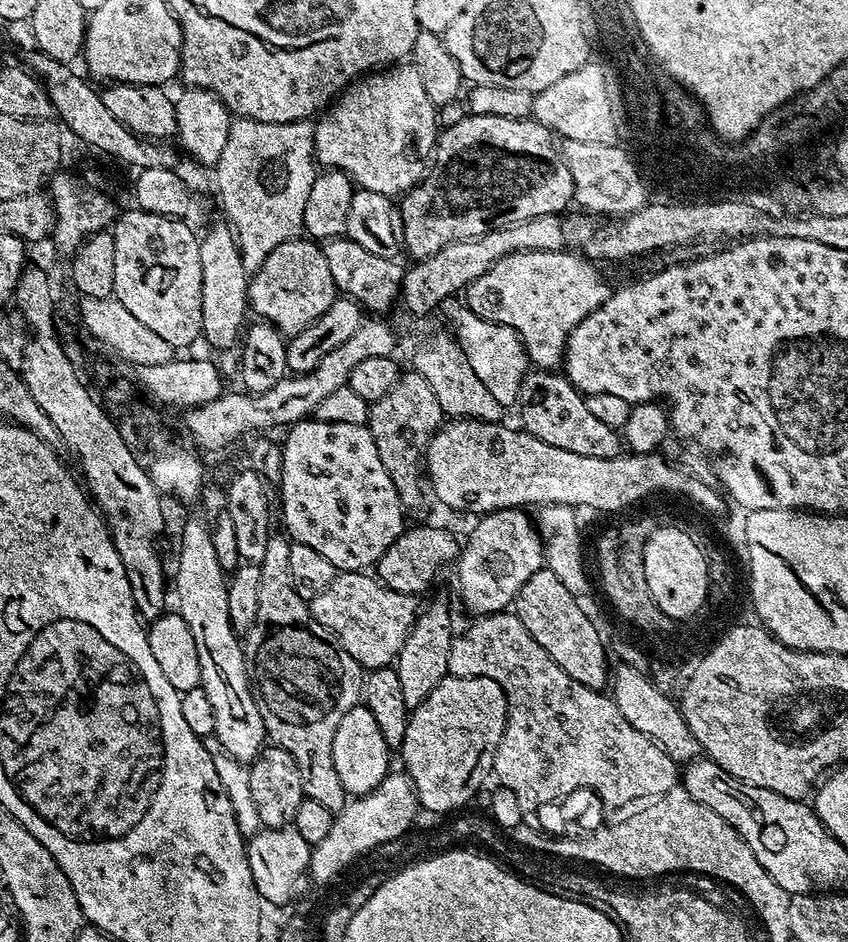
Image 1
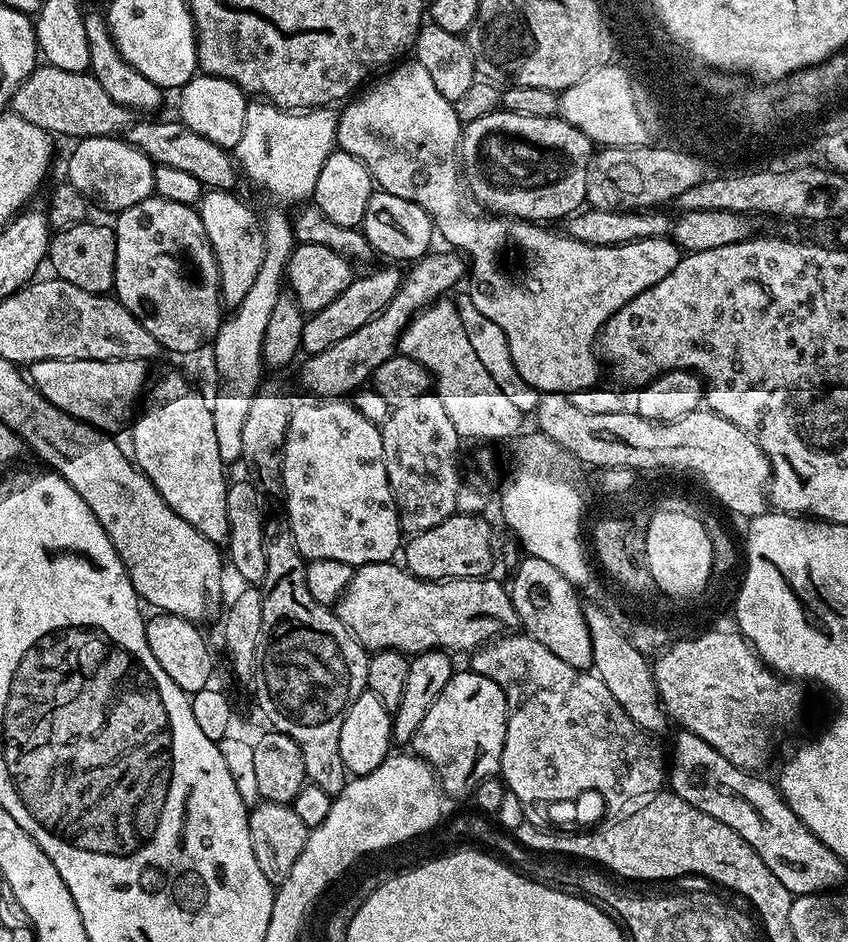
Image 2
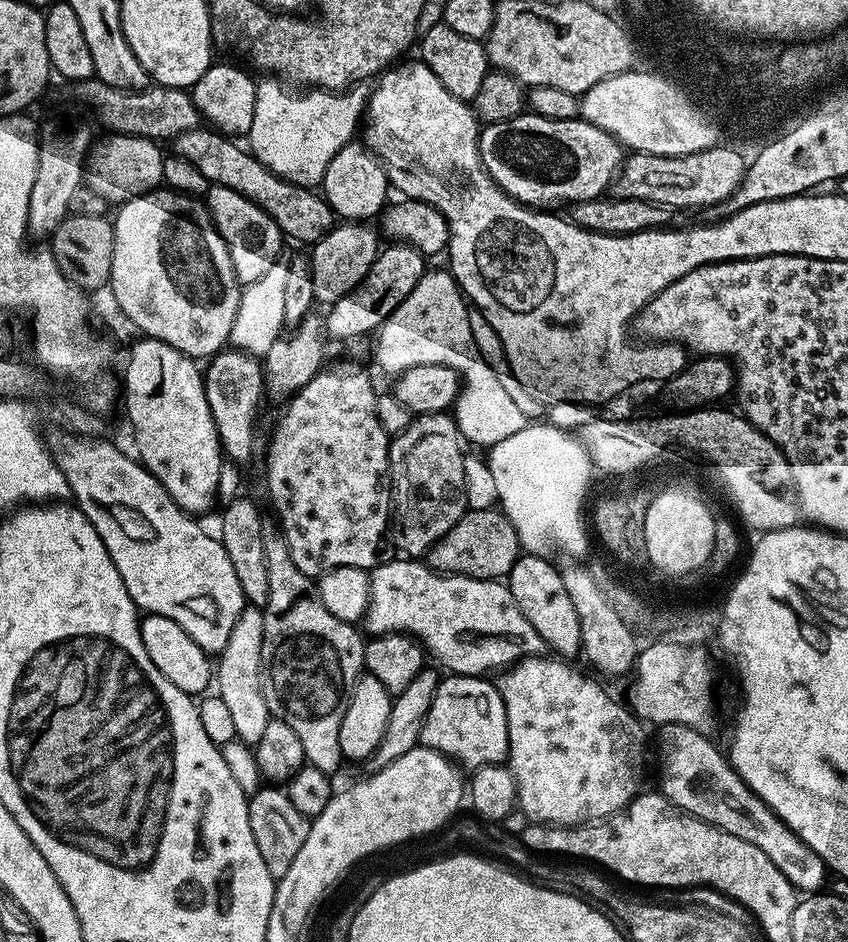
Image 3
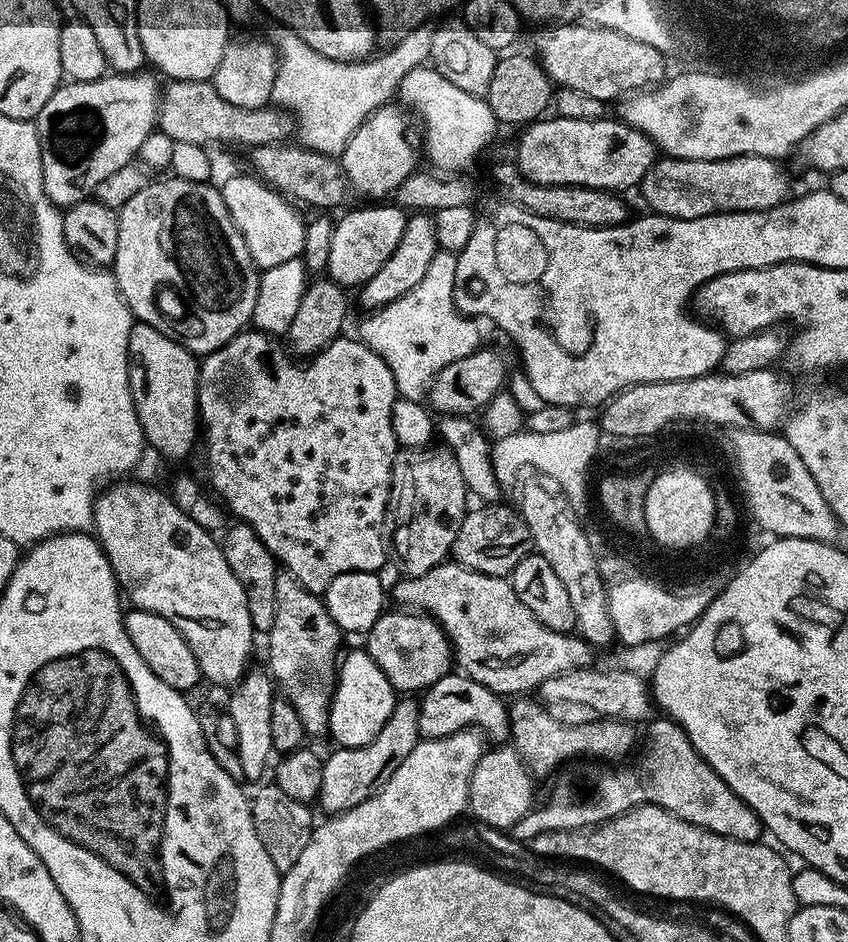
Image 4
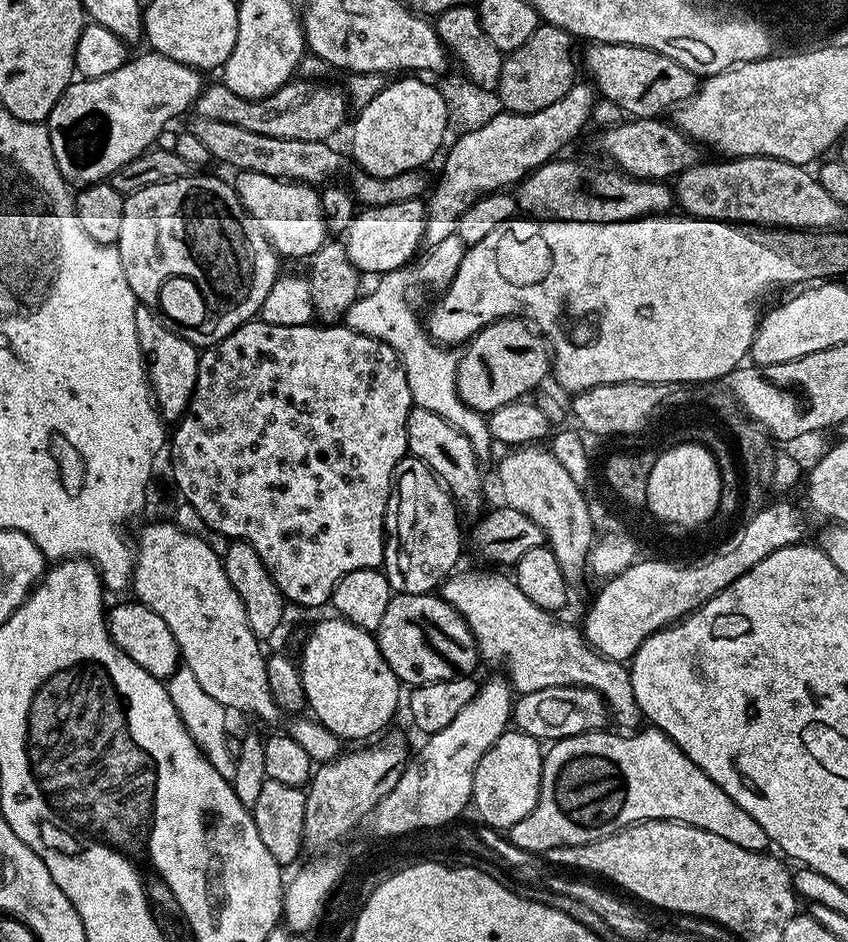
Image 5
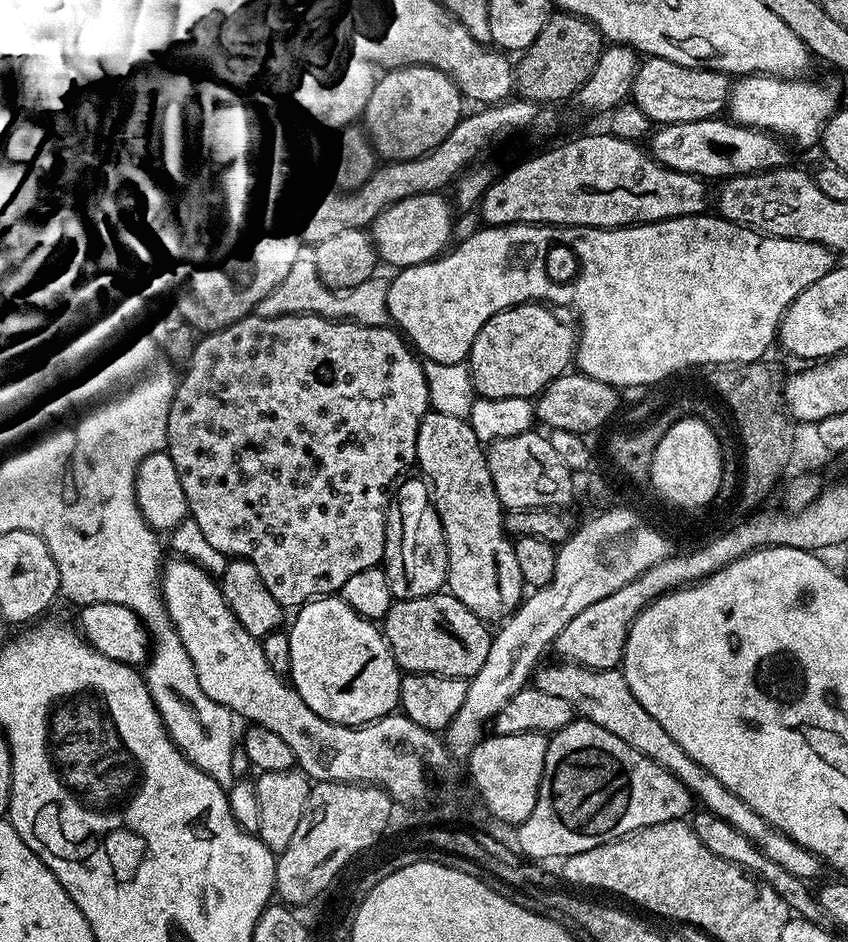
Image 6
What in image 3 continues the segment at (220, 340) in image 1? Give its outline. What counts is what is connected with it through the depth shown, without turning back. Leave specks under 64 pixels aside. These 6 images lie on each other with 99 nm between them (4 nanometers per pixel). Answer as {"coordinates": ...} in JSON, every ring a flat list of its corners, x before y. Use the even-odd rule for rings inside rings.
{"coordinates":[[221,184,209,187,206,203,221,239,228,243,230,258,234,262,236,277,241,285,258,282,258,278,262,278,262,274,266,274,266,270,270,270,270,266,281,259,283,252,280,251,286,245,286,237,280,231,278,222,265,208,255,204,250,198]]}

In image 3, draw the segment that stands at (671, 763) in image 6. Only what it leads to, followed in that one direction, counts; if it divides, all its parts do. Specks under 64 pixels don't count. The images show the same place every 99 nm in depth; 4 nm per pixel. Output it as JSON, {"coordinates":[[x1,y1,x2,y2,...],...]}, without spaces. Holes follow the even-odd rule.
{"coordinates":[[416,558,399,559,385,559,371,569,372,597,362,624,369,628,372,636,382,636,386,632,411,634,424,644,431,655,433,652,448,667,449,673,462,676,483,677,507,669,524,657,537,655,541,651,541,638,534,626,530,626,522,610,518,610,507,583,437,572]]}

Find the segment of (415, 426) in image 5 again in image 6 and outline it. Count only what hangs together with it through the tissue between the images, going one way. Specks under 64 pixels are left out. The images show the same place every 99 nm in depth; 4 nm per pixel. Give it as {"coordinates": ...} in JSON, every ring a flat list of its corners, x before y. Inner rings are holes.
{"coordinates":[[429,410,418,426,415,463,420,464,421,470,424,471,421,472,423,479,430,485,436,513,440,515,442,522,448,551,447,591,451,592,454,598,458,598,458,602,462,602,462,606,470,609,479,620,507,620,520,607,520,602,526,595,526,585,522,570,518,570,515,543,504,530,505,513,494,490,494,482,490,478,485,445,481,444,467,420]]}

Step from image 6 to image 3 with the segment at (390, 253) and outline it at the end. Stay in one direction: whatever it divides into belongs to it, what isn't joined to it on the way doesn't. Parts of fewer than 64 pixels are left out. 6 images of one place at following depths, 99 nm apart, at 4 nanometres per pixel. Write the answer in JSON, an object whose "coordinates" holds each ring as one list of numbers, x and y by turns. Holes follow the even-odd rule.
{"coordinates":[[340,222,315,244,311,245,312,269,314,270,314,290,317,301,331,306,335,300,352,292,364,281,372,269,372,263,382,251,381,237,364,222]]}

